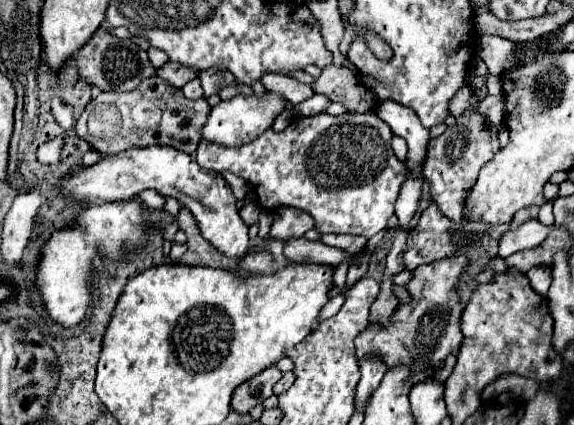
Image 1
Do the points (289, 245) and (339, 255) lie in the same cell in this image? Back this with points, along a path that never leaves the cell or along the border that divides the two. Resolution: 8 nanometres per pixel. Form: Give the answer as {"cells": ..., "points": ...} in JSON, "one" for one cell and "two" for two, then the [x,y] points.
{"cells":"one","points":[[316,250]]}

